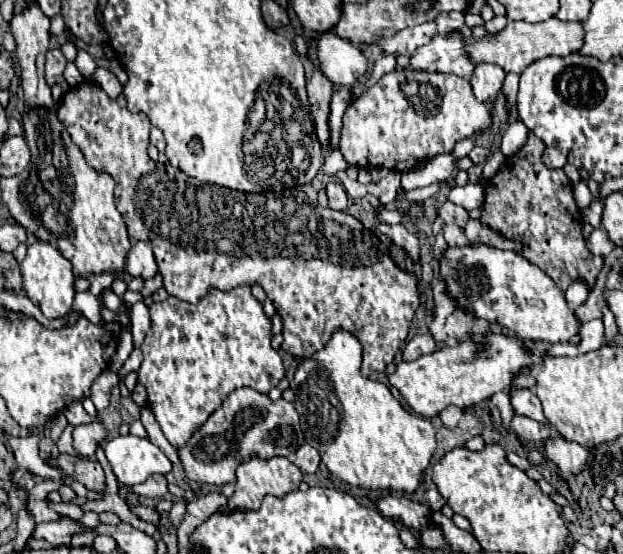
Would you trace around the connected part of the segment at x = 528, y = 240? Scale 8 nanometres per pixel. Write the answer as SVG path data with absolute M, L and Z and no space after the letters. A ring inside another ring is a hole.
M529 132L523 150L507 158L505 166L501 166L499 172L485 184L481 222L507 238L523 242L527 248L523 250L523 256L535 266L539 266L561 290L567 290L567 286L577 278L585 278L591 288L603 266L603 258L595 256L581 236L583 218L573 200L571 180L561 168L555 170L543 164L543 150L545 144L537 136L533 136L533 132ZM535 214L545 220L545 232L539 236L539 240L533 238L529 224Z

